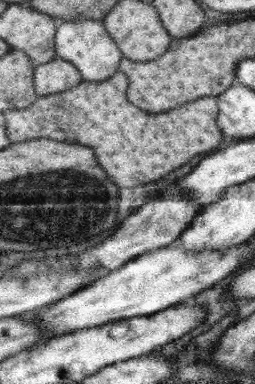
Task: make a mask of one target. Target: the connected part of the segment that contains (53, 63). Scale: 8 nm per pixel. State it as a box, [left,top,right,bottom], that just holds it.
[34,56,82,97]

